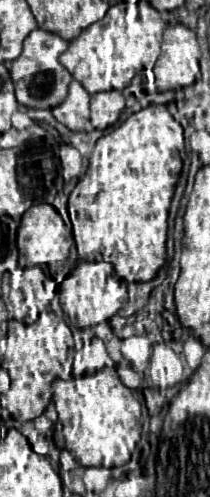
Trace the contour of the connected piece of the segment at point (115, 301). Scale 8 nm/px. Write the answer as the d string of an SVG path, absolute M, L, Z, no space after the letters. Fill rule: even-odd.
M80 262L72 270L72 274L68 274L66 280L59 285L58 296L73 334L75 353L84 346L81 331L76 328L86 329L100 322L109 322L110 318L118 310L122 310L128 302L126 282L116 276L116 272L112 270L112 264L108 262Z

